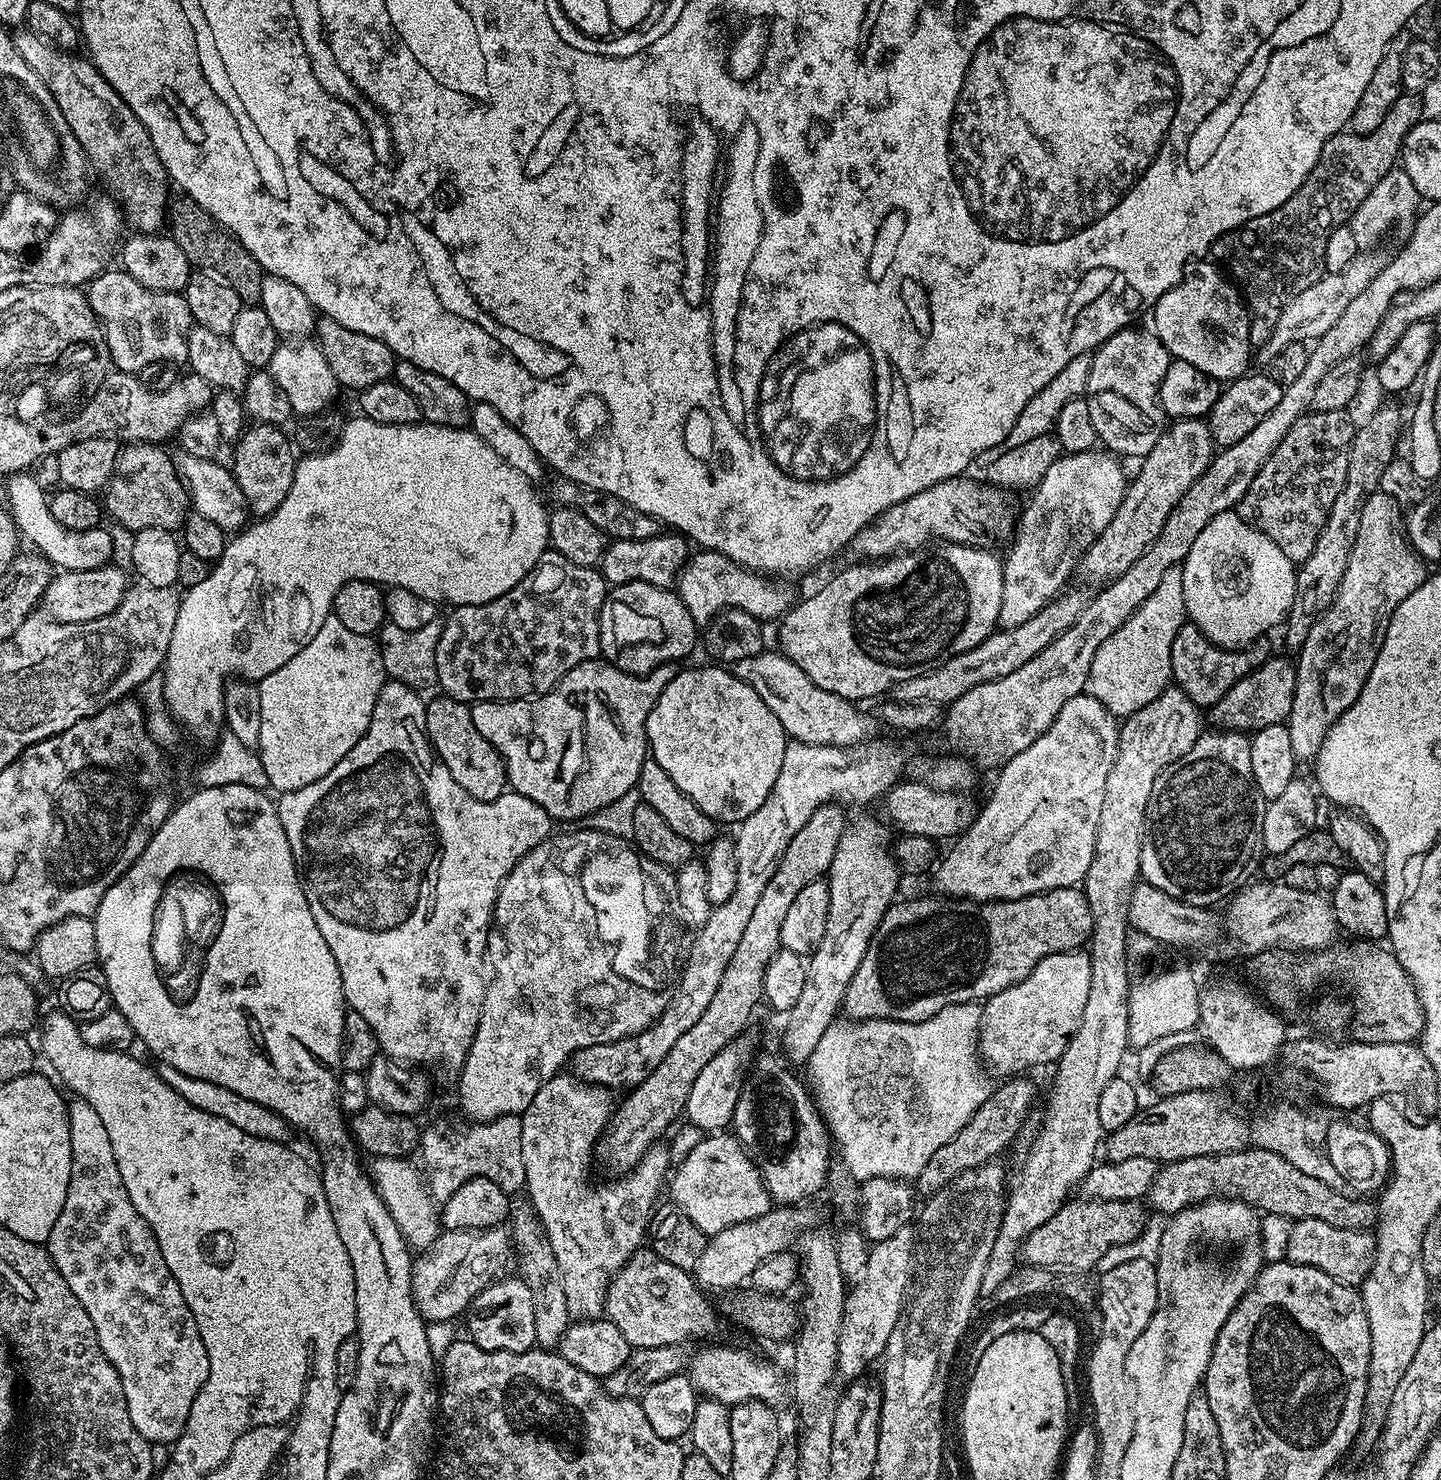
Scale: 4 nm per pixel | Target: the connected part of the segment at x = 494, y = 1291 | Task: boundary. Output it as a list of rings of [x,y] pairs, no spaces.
[[[497,1279],[482,1289],[468,1305],[467,1339],[482,1350],[491,1352],[531,1352],[537,1347],[537,1342],[534,1334],[534,1300],[530,1288],[522,1279],[504,1279]]]

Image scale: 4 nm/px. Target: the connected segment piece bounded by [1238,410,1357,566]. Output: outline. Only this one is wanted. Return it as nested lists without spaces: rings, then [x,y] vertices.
[[[1309,411],[1278,442],[1274,454],[1266,458],[1262,470],[1250,482],[1246,494],[1242,494],[1238,515],[1251,526],[1266,534],[1299,566],[1314,554],[1314,544],[1322,534],[1326,520],[1342,486],[1346,486],[1346,474],[1350,470],[1350,446],[1357,430],[1347,411]]]

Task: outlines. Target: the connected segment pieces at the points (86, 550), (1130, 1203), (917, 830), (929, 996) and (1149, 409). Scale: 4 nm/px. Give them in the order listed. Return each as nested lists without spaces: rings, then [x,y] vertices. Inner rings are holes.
[[[16,474],[12,480],[12,506],[10,512],[14,517],[19,535],[29,540],[31,547],[46,557],[53,566],[53,569],[65,572],[77,572],[78,570],[94,570],[103,568],[105,564],[113,559],[112,557],[112,536],[104,529],[104,526],[97,526],[90,530],[71,532],[66,530],[58,522],[54,522],[54,514],[48,509],[49,497],[45,489],[34,482],[31,474]]]
[[[1079,1199],[1065,1202],[1050,1222],[1042,1222],[1034,1234],[1024,1239],[1022,1260],[1025,1265],[1049,1270],[1092,1270],[1097,1267],[1104,1251],[1119,1244],[1133,1243],[1135,1236],[1144,1228],[1143,1203],[1134,1200]]]
[[[904,783],[893,784],[882,800],[884,812],[888,815],[887,823],[893,829],[896,827],[897,833],[924,835],[937,842],[943,842],[947,836],[955,838],[965,832],[971,826],[972,819],[976,817],[977,805],[972,805],[963,791],[940,791],[939,788],[929,786],[927,783],[926,785]]]
[[[1079,887],[1039,892],[1017,900],[989,900],[984,903],[959,898],[904,900],[884,911],[882,922],[866,946],[866,954],[854,970],[844,994],[842,1012],[857,1020],[922,1022],[951,1004],[974,1004],[1017,984],[1029,976],[1038,962],[1050,954],[1070,952],[1089,943],[1092,911]]]
[[[1140,326],[1126,327],[1095,349],[1092,356],[1088,379],[1091,395],[1087,397],[1090,419],[1094,422],[1099,443],[1121,458],[1148,456],[1166,427],[1160,405],[1160,387],[1162,378],[1166,378],[1170,357],[1155,331],[1147,331],[1143,332]]]

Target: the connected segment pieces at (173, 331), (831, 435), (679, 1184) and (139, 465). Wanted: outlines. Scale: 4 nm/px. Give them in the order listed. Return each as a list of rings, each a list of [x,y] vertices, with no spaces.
[[[105,270],[93,278],[86,288],[88,305],[104,329],[104,348],[112,359],[111,367],[121,372],[139,374],[142,366],[150,366],[150,362],[166,362],[177,366],[187,365],[188,351],[186,342],[194,321],[190,314],[190,306],[186,306],[183,295],[178,292],[159,292],[142,286],[142,282],[134,282],[130,274],[123,270],[111,272]]]
[[[813,324],[811,328],[803,328],[801,332],[789,336],[774,353],[772,361],[768,363],[768,369],[764,372],[764,380],[760,384],[758,419],[765,448],[771,454],[772,461],[788,475],[798,480],[830,480],[850,471],[858,462],[858,458],[866,454],[872,441],[872,431],[876,429],[876,375],[872,369],[870,354],[858,334],[854,334],[854,330],[850,330],[845,324]]]
[[[721,1130],[700,1139],[704,1140],[698,1141],[685,1154],[684,1161],[677,1168],[675,1165],[670,1176],[672,1200],[680,1207],[679,1215],[683,1219],[694,1222],[694,1226],[698,1226],[698,1230],[702,1230],[705,1236],[711,1238],[735,1224],[741,1224],[771,1212],[774,1207],[772,1195],[764,1189],[764,1182],[760,1179],[760,1170],[756,1166],[756,1161],[745,1152],[743,1144],[739,1144],[735,1135],[731,1131]]]
[[[125,443],[116,453],[116,465],[112,471],[112,476],[108,480],[108,485],[102,489],[102,508],[108,512],[124,528],[129,528],[132,534],[151,528],[165,528],[176,530],[183,525],[190,512],[190,501],[188,490],[184,486],[184,481],[177,474],[175,466],[172,464],[172,456],[163,452],[163,447],[155,444],[134,444]]]

